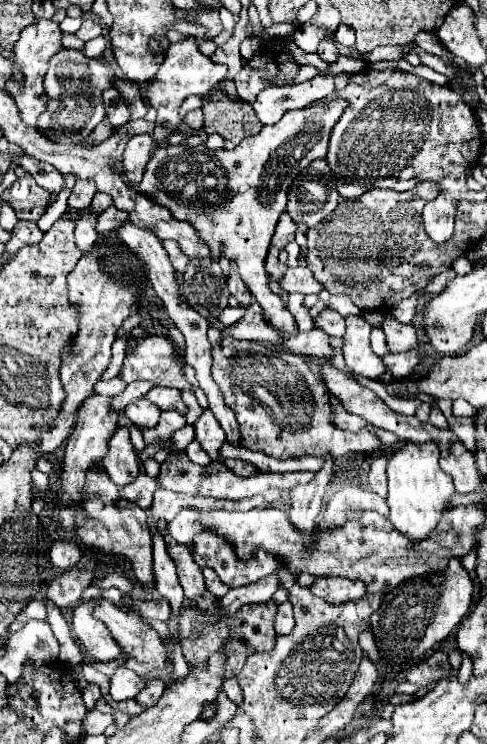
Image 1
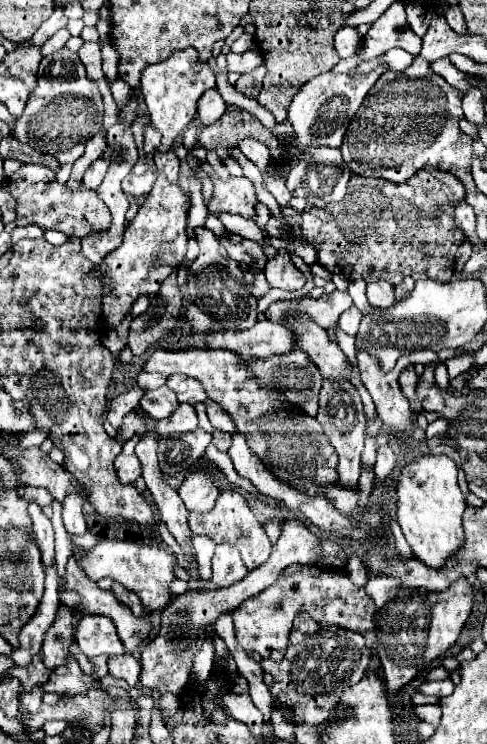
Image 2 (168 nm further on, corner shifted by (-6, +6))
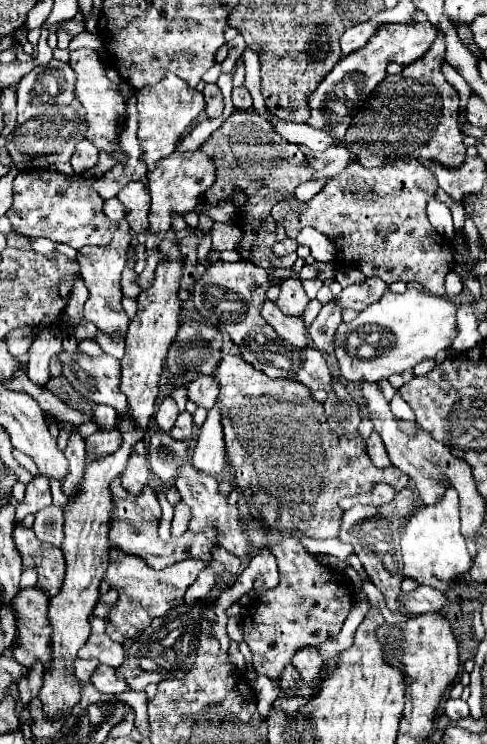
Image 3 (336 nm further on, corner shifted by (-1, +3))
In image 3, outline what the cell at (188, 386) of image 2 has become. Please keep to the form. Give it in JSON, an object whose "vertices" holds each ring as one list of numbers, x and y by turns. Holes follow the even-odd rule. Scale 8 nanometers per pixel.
{"vertices":[[197,377,195,381,187,383,187,397,189,401,193,401,199,407,211,409,215,405,215,397,217,397,217,381,213,381,211,377]]}

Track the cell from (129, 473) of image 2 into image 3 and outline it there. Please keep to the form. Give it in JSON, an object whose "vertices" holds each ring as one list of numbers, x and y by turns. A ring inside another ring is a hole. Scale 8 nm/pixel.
{"vertices":[[137,441,131,449,131,457,127,463,125,473,121,475,123,489,127,489,131,495,137,495,149,481,149,461,145,457,145,443]]}

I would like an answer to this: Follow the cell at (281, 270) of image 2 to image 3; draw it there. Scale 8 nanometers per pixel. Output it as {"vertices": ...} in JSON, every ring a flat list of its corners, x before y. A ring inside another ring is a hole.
{"vertices":[[283,279,279,283,279,287,281,287,281,293,279,293,279,299,275,301,277,307,287,315,303,315,307,303,309,303,309,297,307,297,301,281]]}

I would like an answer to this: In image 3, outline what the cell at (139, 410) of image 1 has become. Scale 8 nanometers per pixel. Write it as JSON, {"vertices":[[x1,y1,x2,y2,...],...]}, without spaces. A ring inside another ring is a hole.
{"vertices":[[165,397,165,399,159,403,159,407,157,407,155,425,157,425,161,431,169,433,169,431,173,429,173,423,175,423,177,415,179,415,179,409,177,409,175,401,173,401,171,397]]}

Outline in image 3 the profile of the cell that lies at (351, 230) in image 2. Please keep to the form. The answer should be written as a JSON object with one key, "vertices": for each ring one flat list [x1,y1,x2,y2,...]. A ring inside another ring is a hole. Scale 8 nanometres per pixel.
{"vertices":[[397,159,391,165,375,169,365,169,359,163,349,163,349,167,337,179,329,181,323,191,305,205,305,211,293,211,289,203,277,203,273,207,273,219,285,227,291,239,295,239,305,225,311,225,317,231,325,233,337,247,337,259,345,265,355,265,367,277,379,277,387,285,395,281,419,281,429,293,445,295,443,283,445,275,453,267,453,245,449,243,449,251,445,251,445,247,441,247,441,243,433,239,433,235,439,233,429,223,425,211,427,203,435,197,437,189,439,183,435,179,435,173,431,173,431,169,417,159]]}

